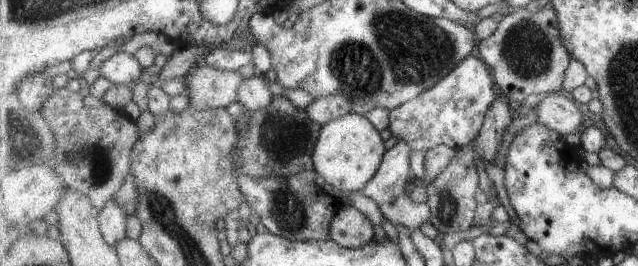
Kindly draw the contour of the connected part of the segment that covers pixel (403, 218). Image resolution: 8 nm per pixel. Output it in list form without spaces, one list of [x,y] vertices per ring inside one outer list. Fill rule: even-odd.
[[[400,141],[394,148],[390,149],[384,157],[375,177],[360,190],[362,194],[373,198],[378,202],[387,220],[396,226],[407,228],[420,228],[426,220],[431,222],[432,211],[429,203],[416,203],[410,194],[406,192],[406,182],[412,177],[412,154],[414,150],[407,142]]]

